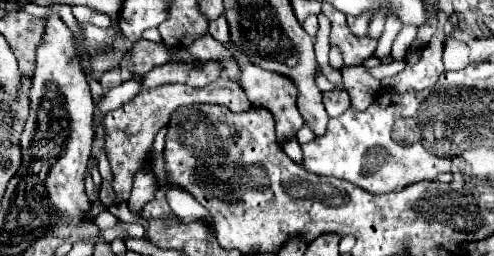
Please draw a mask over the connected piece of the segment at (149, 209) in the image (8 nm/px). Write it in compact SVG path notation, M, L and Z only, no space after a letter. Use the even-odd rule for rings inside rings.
M157 186L155 198L145 204L145 208L141 210L141 216L143 216L145 220L149 220L149 218L167 218L169 214L171 214L171 210L169 210L169 206L167 206L165 192L163 192L161 186Z

